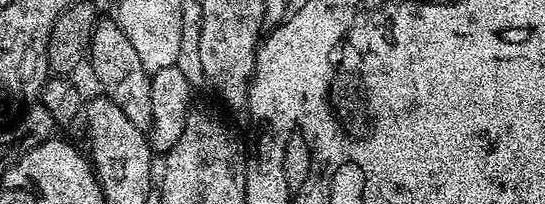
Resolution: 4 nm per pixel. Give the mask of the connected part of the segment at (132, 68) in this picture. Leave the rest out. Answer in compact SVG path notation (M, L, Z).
M99 18L94 25L94 32L90 38L88 52L88 67L94 70L98 83L102 86L101 94L111 99L118 106L120 113L136 125L136 129L149 132L152 125L152 89L150 88L151 72L146 70L144 61L136 54L136 49L128 41L128 37L113 18Z

